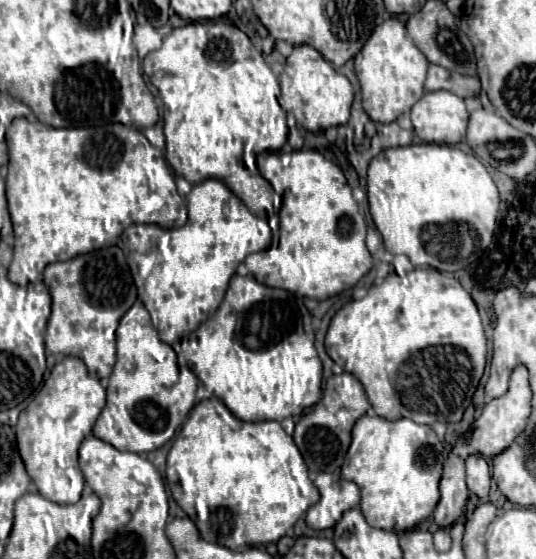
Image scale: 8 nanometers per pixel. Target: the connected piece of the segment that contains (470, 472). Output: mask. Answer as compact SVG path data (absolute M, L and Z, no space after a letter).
M470 455L466 459L466 485L468 489L486 499L490 491L490 467L482 455Z

